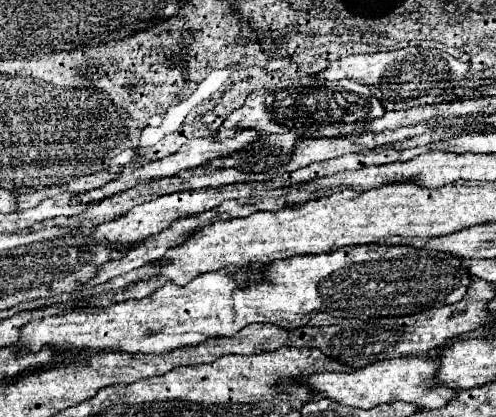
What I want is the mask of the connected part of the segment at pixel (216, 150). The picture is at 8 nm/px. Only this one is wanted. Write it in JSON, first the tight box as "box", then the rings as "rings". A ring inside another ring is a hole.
{"box":[71,130,259,205],"rings":[[[241,130],[241,132],[237,132],[233,138],[227,138],[227,140],[209,140],[209,138],[191,140],[191,142],[187,142],[187,144],[183,144],[175,154],[171,154],[171,156],[167,156],[167,158],[163,158],[163,160],[149,162],[149,164],[145,164],[145,166],[141,166],[141,168],[135,168],[135,170],[131,170],[131,172],[125,172],[125,174],[121,174],[119,178],[107,182],[105,186],[97,188],[97,190],[89,190],[89,192],[77,194],[71,204],[76,205],[81,204],[81,202],[97,202],[97,200],[101,200],[101,198],[107,198],[107,196],[113,196],[113,194],[117,194],[117,192],[123,192],[123,190],[127,190],[127,188],[131,188],[133,184],[151,182],[151,180],[157,180],[157,178],[173,176],[173,174],[177,174],[177,172],[181,172],[181,170],[197,168],[197,166],[201,166],[201,164],[207,162],[207,160],[213,160],[213,158],[217,158],[217,156],[227,156],[227,154],[233,154],[233,152],[245,148],[245,146],[247,146],[249,142],[253,142],[257,136],[259,136],[257,130]]]}

